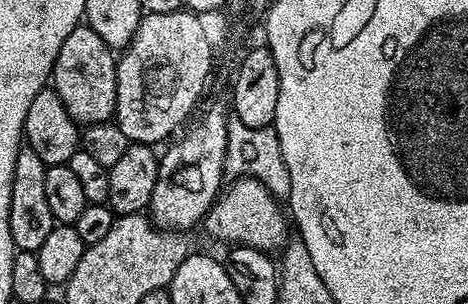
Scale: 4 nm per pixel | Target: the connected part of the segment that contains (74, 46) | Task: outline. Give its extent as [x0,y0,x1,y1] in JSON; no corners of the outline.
[51,25,117,124]

